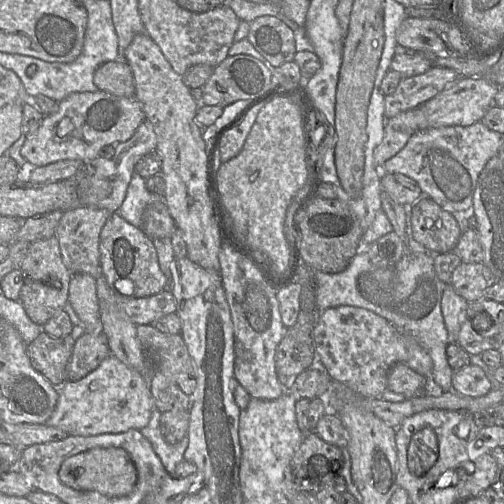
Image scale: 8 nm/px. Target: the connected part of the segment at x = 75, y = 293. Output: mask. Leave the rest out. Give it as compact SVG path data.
M85 273L72 274L68 302L84 323L87 333L104 333L97 298L96 279Z

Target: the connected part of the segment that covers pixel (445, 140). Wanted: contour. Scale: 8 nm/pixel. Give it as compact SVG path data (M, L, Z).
M481 121L470 126L444 126L418 130L411 135L406 145L381 167L382 173L400 173L415 180L421 191L451 213L466 211L473 207L473 195L479 175L486 163L498 154L503 134L487 128Z

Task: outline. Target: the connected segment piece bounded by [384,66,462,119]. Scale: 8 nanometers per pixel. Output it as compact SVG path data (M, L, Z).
M431 66L423 74L402 77L396 90L384 97L385 118L419 107L459 78L462 76L455 70L437 66Z

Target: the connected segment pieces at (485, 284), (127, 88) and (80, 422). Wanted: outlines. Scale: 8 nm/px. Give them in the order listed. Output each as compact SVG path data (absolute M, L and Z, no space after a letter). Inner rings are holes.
M462 262L453 271L450 281L454 290L468 302L483 298L487 288L494 283L496 283L496 278L482 262Z
M122 58L100 65L93 81L99 90L115 96L131 98L135 95L133 73Z
M113 354L91 373L59 387L54 412L45 424L65 431L69 436L94 436L141 430L150 420L154 401L145 376L130 368Z

